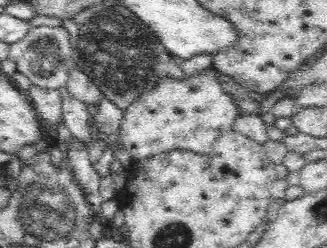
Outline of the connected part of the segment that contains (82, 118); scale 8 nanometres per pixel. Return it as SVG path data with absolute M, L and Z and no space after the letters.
M67 86L58 89L61 97L61 106L63 111L63 119L65 126L71 132L74 138L82 140L82 142L88 144L91 142L92 136L90 136L91 128L88 127L88 106L78 100L74 99L67 90Z

